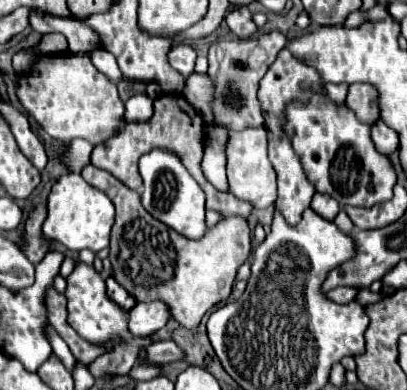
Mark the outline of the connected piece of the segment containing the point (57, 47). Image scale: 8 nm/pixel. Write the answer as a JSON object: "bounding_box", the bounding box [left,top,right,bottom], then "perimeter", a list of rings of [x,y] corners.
{"bounding_box":[37,33,67,55],"perimeter":[[[49,33],[49,35],[43,35],[41,43],[37,45],[39,53],[43,55],[59,55],[63,51],[67,51],[65,47],[65,37],[57,37],[57,33]]]}

